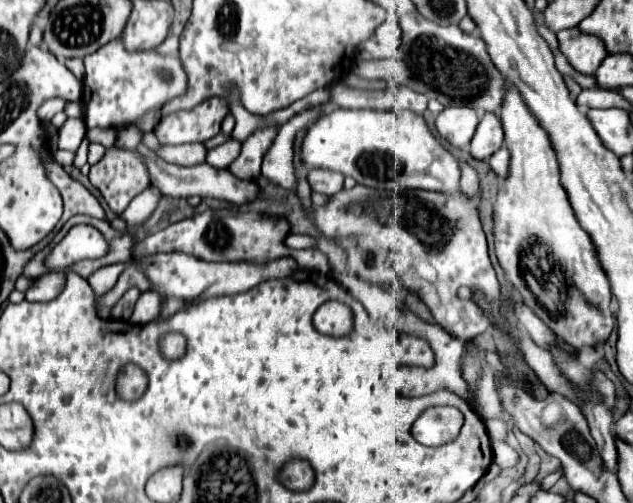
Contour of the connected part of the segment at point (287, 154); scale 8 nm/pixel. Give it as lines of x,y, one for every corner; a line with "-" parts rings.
313,107
309,111
295,115
285,125
281,125
271,149
267,151
267,155
263,159
261,173
267,179
279,183
285,189
297,187
295,169
293,169
293,139
297,135
297,131
301,131
305,125
309,125
313,119
317,119
317,115
319,115
317,107

